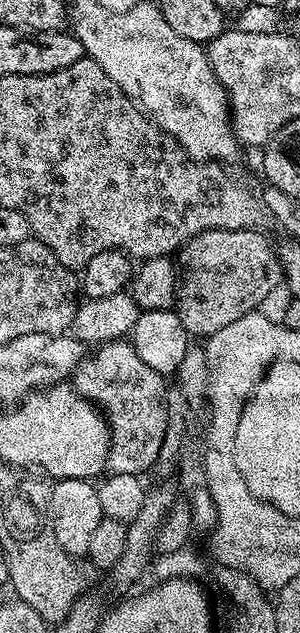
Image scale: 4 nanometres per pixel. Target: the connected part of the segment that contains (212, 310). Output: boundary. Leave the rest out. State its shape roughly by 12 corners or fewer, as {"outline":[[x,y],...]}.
{"outline":[[206,230],[178,251],[188,335],[258,311],[284,281],[254,230]]}

